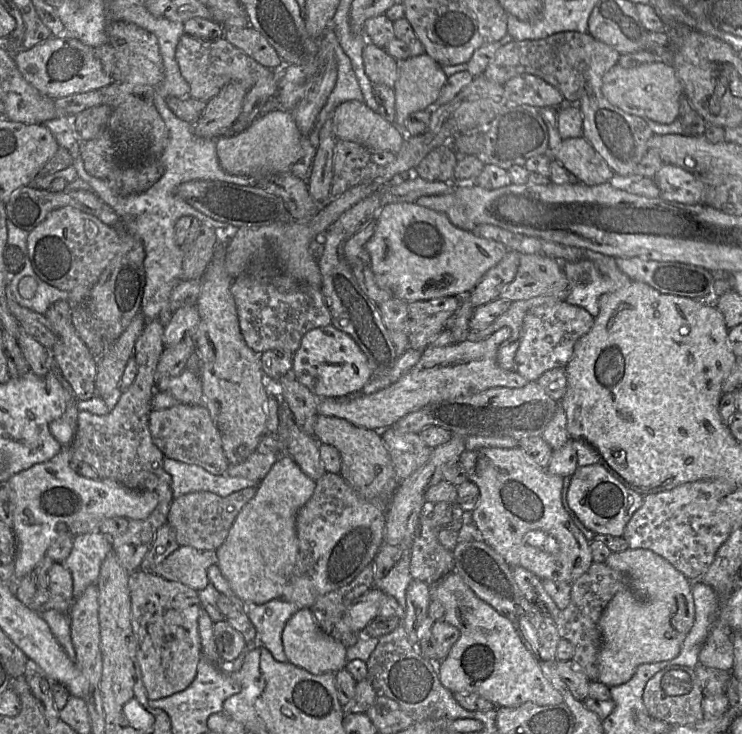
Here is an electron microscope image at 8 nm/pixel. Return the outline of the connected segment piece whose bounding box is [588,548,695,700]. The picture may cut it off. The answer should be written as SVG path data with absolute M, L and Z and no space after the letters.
M628 548L621 552L611 552L604 562L627 577L628 587L615 594L598 622L602 641L598 653L599 675L598 681L590 681L588 689L588 697L595 700L611 699L610 688L628 682L639 665L677 657L695 619L691 580L660 555L648 549Z

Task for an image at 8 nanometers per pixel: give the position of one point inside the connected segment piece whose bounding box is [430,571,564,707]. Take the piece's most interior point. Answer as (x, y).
(489, 659)

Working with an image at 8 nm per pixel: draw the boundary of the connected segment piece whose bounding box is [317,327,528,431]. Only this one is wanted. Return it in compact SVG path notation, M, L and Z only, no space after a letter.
M503 327L485 339L467 338L443 347L428 345L418 362L393 384L371 394L359 393L343 399L320 398L317 413L345 419L358 427L382 431L432 402L471 396L494 387L522 388L528 381L515 369L504 370L497 363L498 349L510 336L510 328Z

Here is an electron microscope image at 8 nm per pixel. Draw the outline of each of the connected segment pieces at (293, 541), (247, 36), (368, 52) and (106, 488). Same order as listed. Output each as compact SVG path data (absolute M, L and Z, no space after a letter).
M280 454L277 461L260 481L256 494L245 504L236 517L224 543L216 550L217 565L227 579L233 594L245 603L264 604L280 599L298 555L296 515L311 498L316 481L307 476L288 454Z
M251 27L225 29L223 38L269 69L284 63L269 42Z
M367 43L362 53L364 68L373 84L394 88L398 77L398 61L384 48Z
M62 446L58 454L46 462L12 475L9 502L13 510L12 531L16 538L14 577L20 580L29 574L46 556L51 543L60 535L58 525L67 526L72 536L100 531L100 525L107 518L124 517L144 520L156 508L157 493L137 491L108 478L90 479L76 473L70 466L71 446Z

